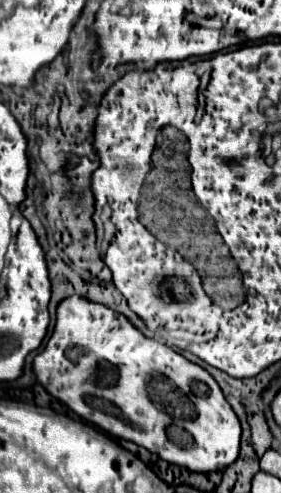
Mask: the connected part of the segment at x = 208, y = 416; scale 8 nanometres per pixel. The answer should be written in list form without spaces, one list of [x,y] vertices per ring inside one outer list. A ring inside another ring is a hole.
[[[69,297],[59,303],[57,325],[45,349],[35,357],[33,371],[37,381],[73,413],[87,423],[93,423],[113,437],[127,439],[155,453],[171,465],[185,467],[193,473],[225,471],[239,457],[241,423],[225,401],[217,381],[199,365],[187,361],[181,353],[173,351],[161,341],[145,337],[125,317],[113,309],[91,303],[83,297]],[[97,371],[119,371],[113,385],[99,381]]]

